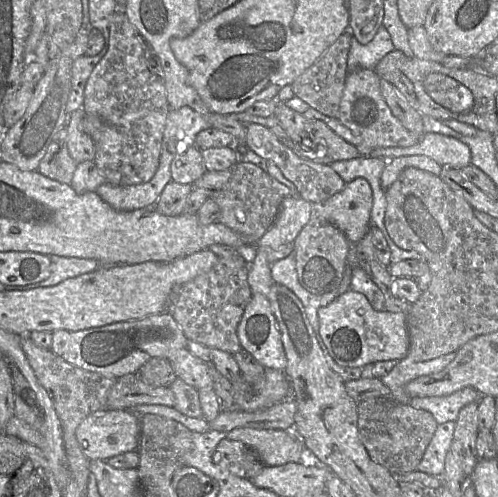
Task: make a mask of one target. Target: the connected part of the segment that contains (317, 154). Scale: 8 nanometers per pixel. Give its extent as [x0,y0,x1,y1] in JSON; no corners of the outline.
[292,120,361,166]

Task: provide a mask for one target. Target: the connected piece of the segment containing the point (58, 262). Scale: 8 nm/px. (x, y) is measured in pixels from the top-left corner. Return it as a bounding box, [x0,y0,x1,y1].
[21,255,100,291]

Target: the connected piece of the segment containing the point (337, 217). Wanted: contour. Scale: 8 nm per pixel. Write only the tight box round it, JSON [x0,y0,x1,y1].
[313,178,373,244]

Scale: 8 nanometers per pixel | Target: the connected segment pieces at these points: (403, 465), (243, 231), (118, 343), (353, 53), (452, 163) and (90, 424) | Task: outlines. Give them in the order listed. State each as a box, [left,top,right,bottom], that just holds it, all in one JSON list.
[[357,397,438,474],[192,162,294,244],[50,312,186,381],[347,27,394,73],[368,133,471,169],[76,409,140,460]]

